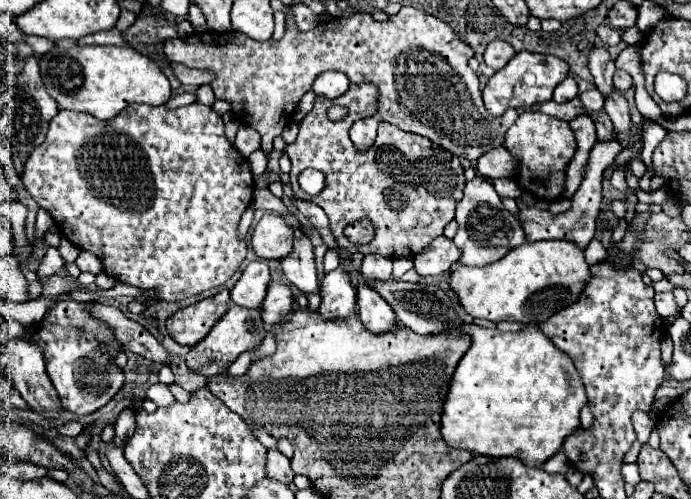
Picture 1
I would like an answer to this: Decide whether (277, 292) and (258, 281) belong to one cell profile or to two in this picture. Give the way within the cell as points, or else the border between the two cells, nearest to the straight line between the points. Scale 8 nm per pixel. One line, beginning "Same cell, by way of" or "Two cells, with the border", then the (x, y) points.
Two cells, with the border (259, 309), (262, 306), (264, 299), (266, 298), (267, 288), (271, 281)

